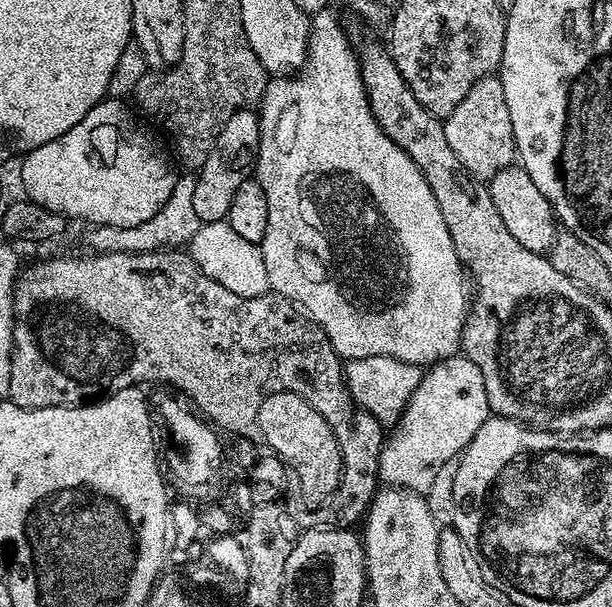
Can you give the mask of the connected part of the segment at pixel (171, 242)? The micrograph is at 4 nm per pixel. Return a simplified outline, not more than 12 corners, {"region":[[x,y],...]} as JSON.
{"region":[[179,176],[168,203],[136,227],[91,225],[94,253],[153,253],[185,246],[204,224],[194,177]]}

